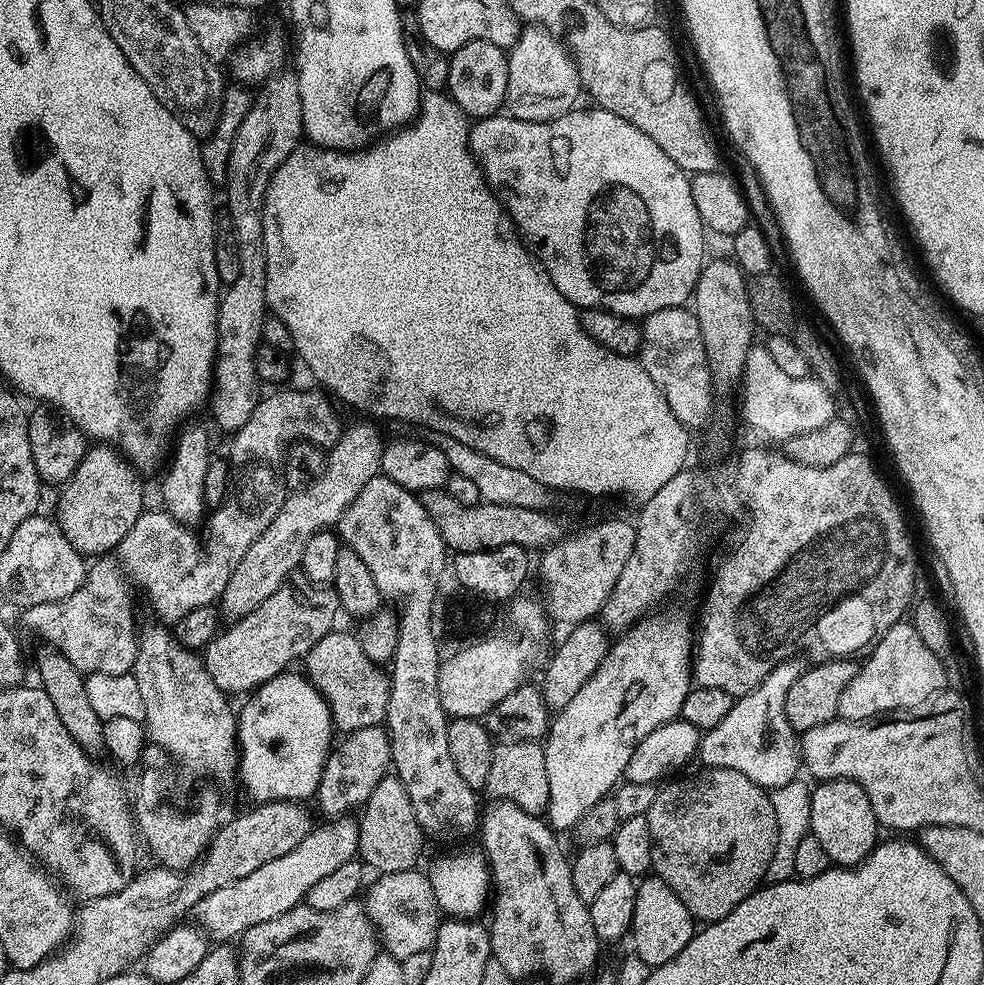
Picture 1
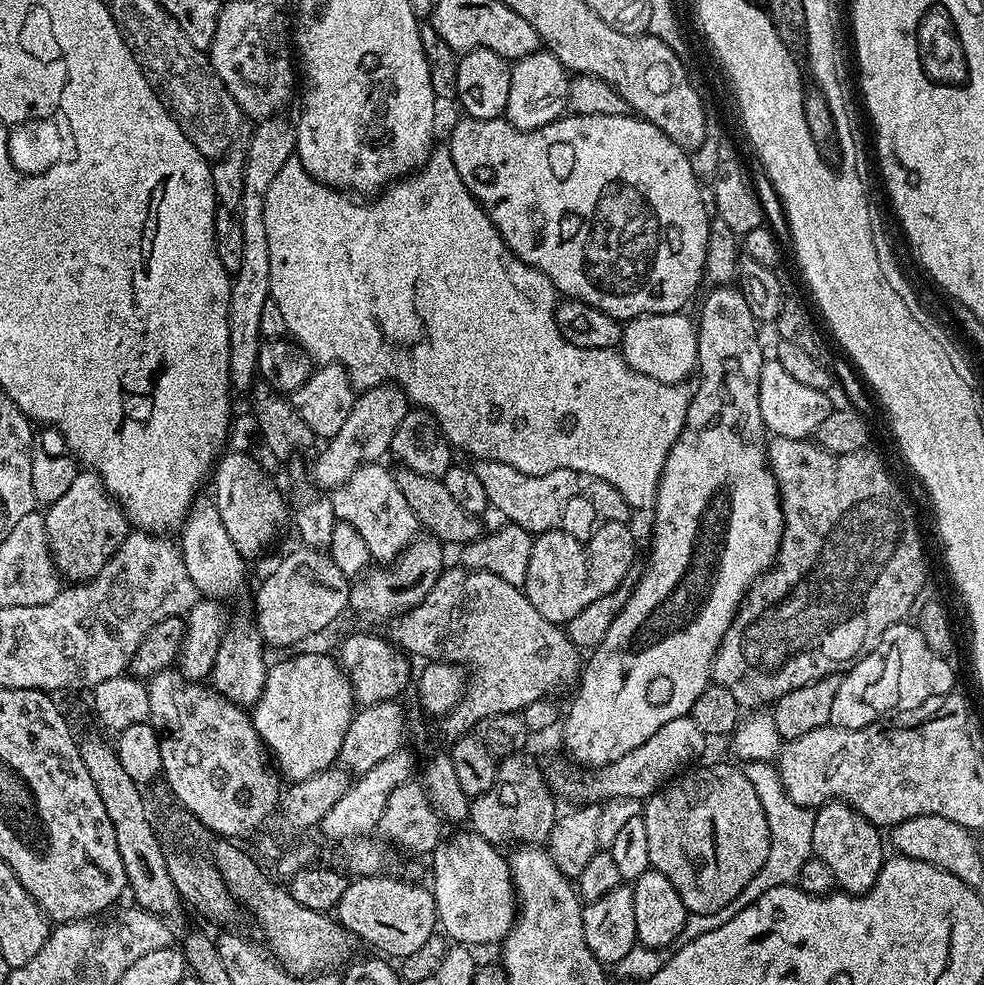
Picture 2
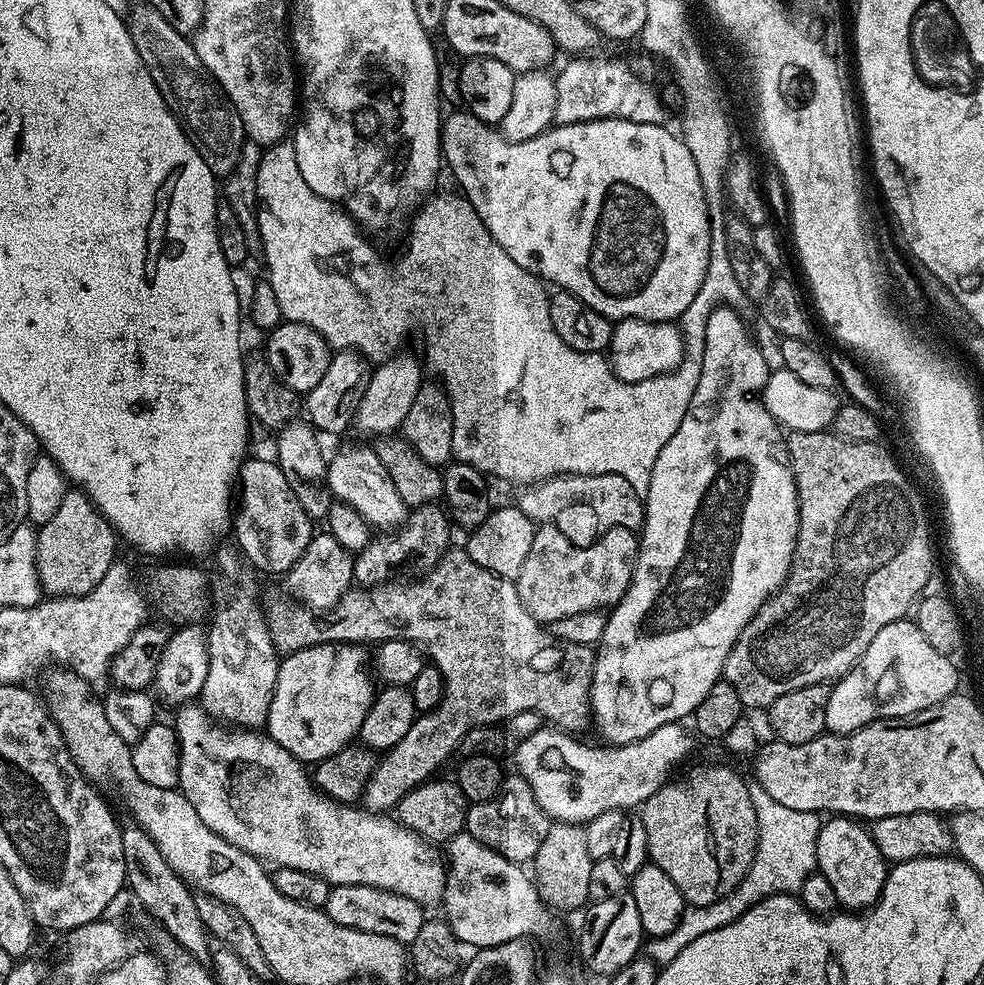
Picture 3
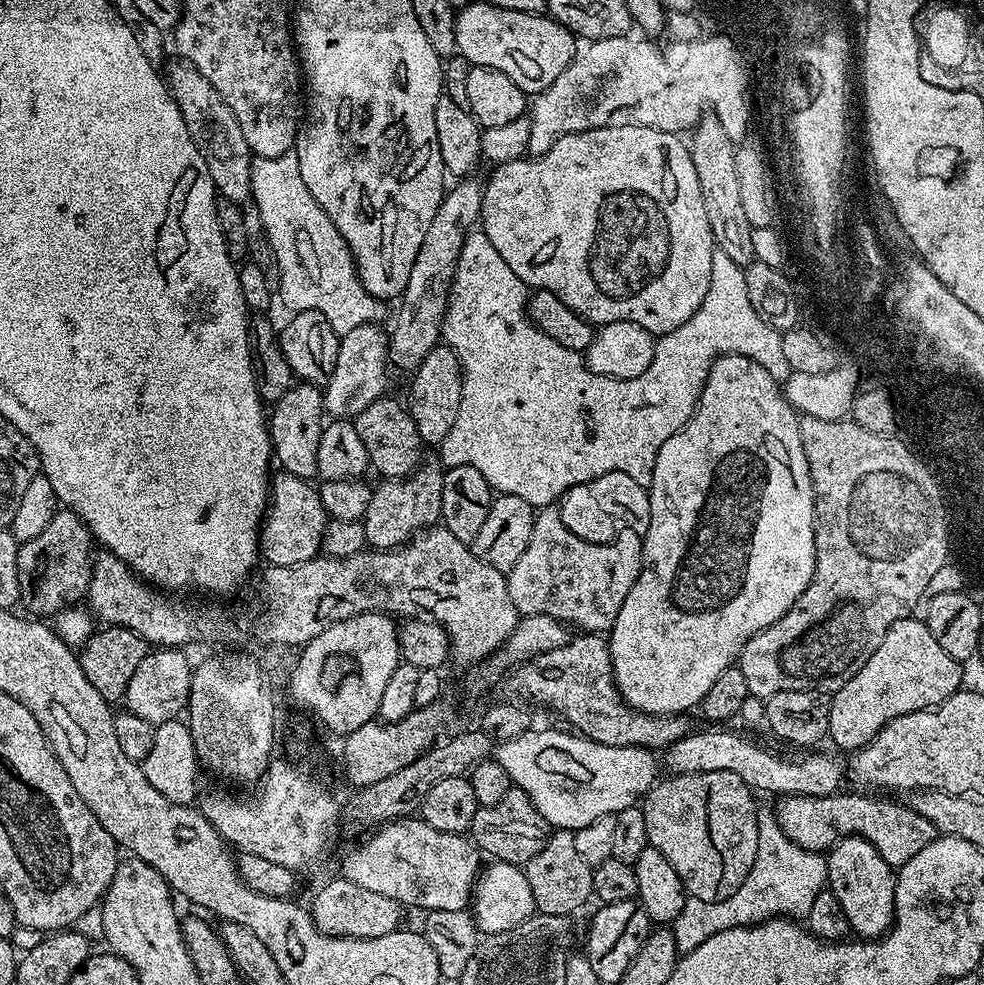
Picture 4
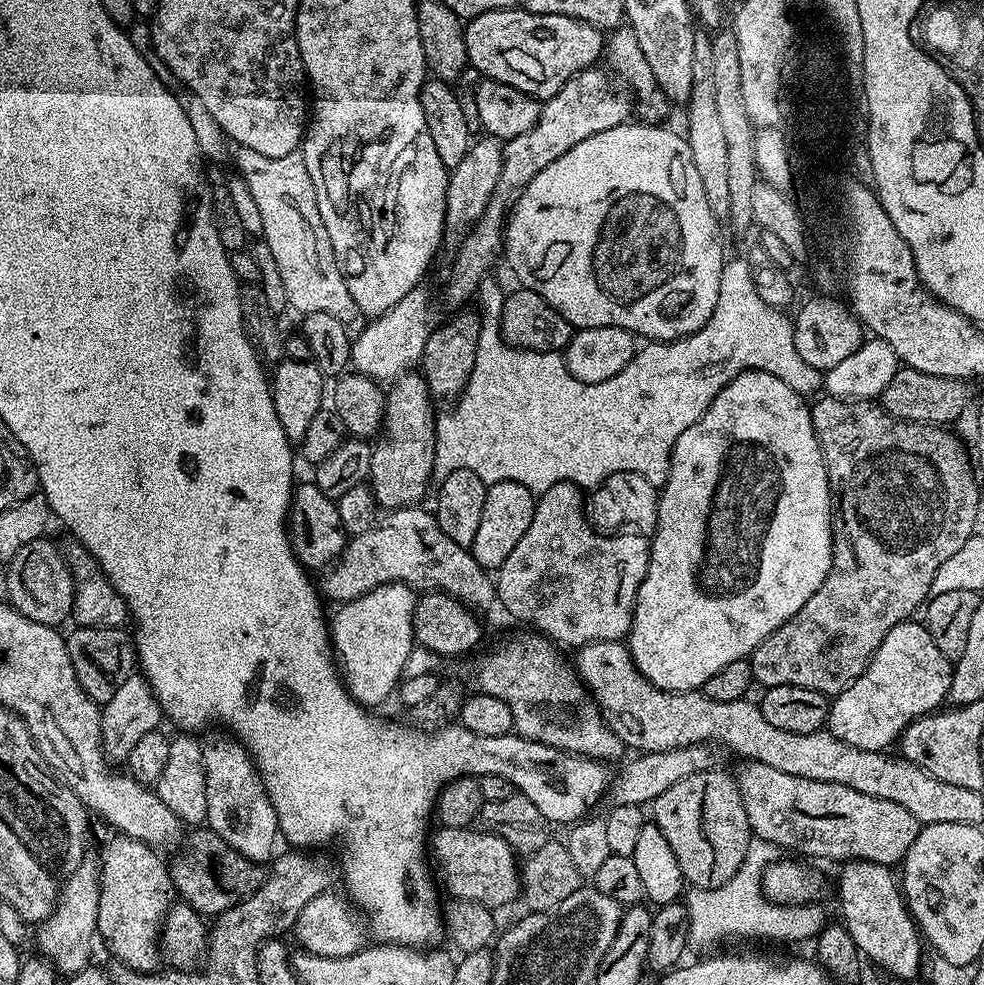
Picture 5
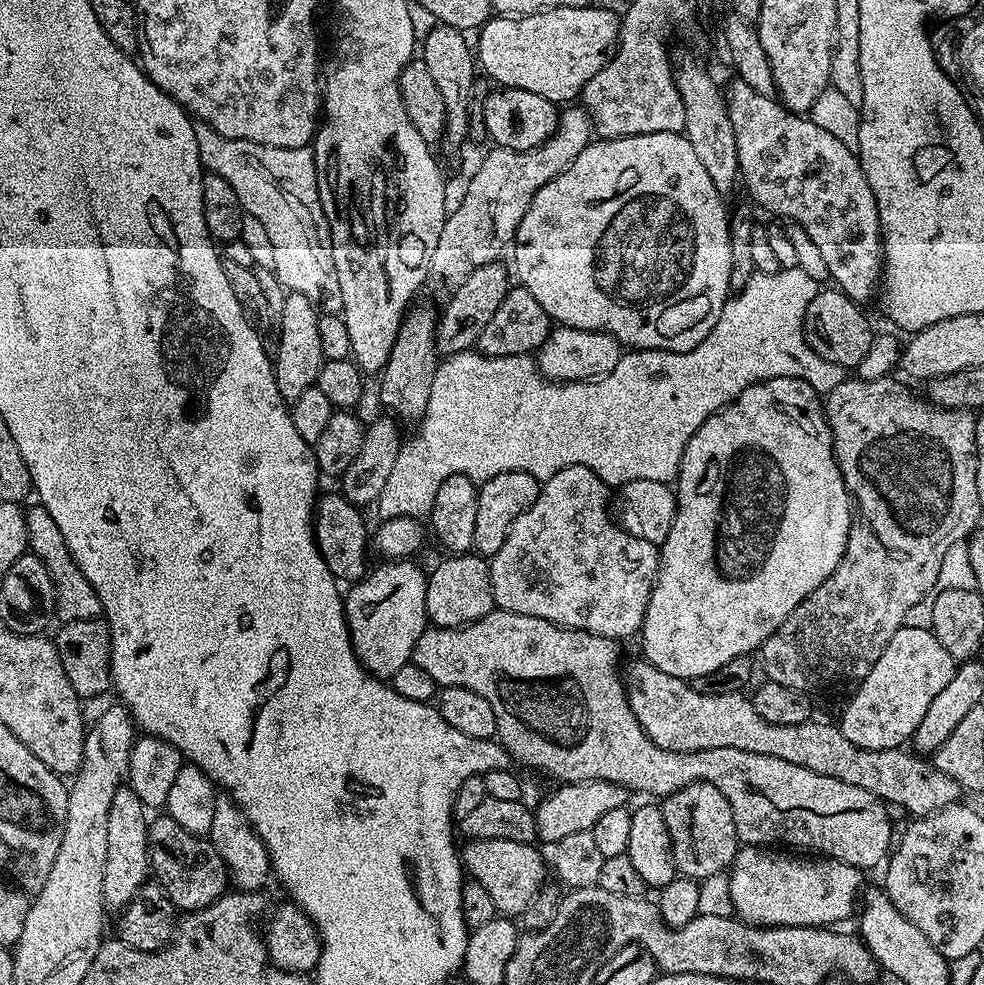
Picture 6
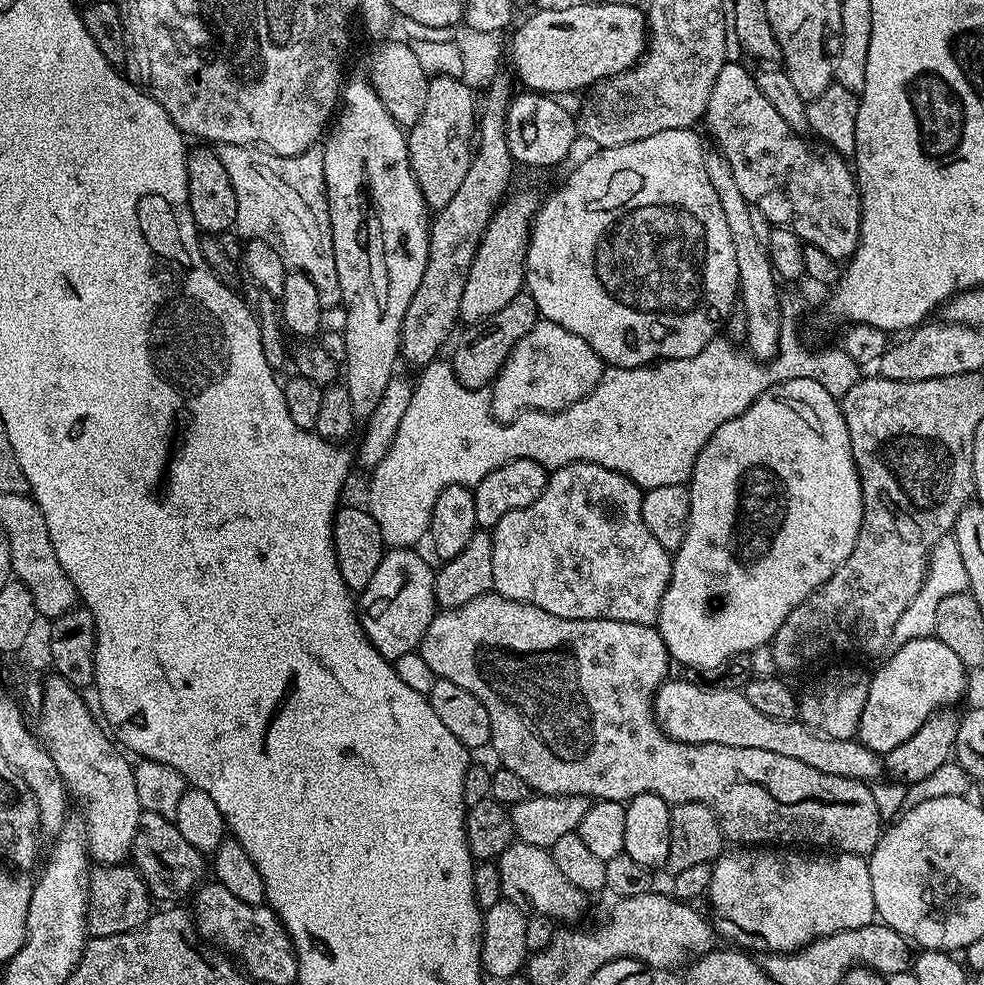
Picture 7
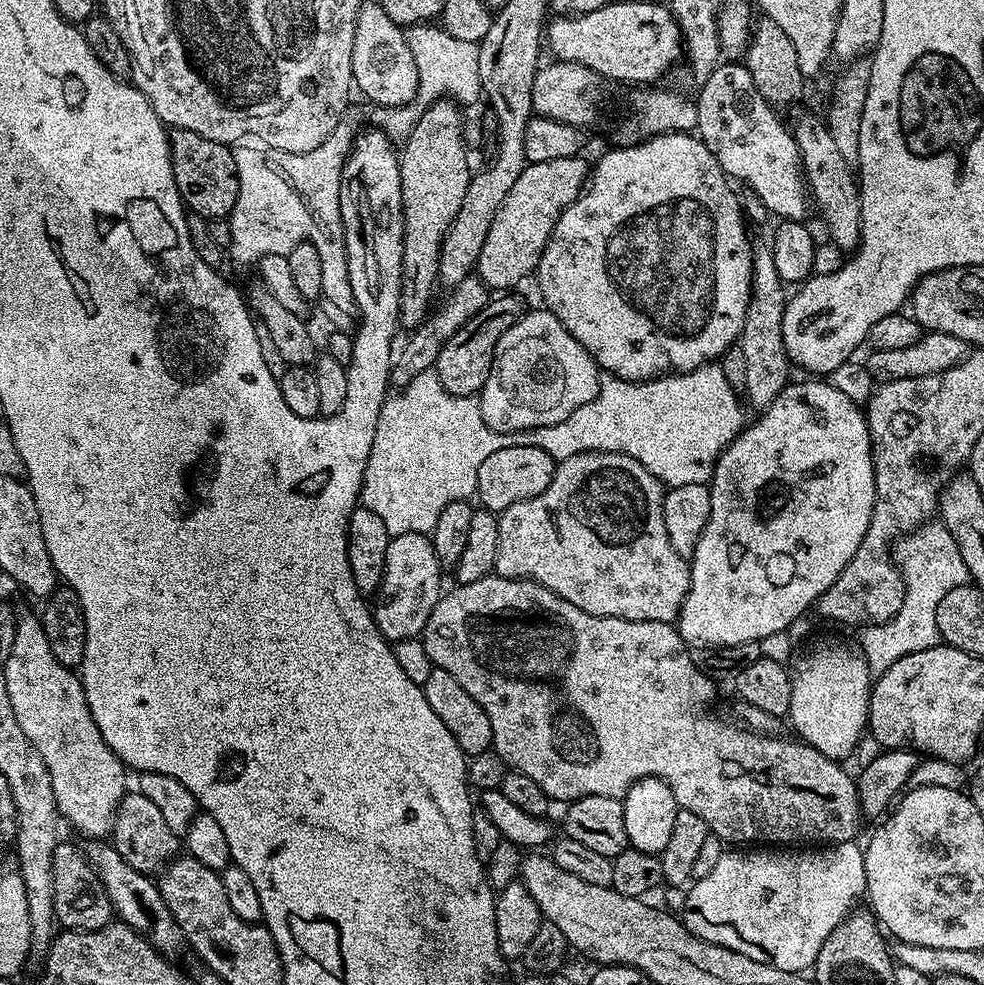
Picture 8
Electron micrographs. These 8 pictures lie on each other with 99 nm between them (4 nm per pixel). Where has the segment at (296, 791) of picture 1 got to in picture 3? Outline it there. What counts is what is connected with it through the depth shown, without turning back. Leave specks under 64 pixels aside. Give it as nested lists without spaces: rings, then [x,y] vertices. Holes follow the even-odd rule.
[[[315,644],[297,652],[287,653],[280,661],[278,682],[274,686],[274,698],[270,702],[270,714],[266,725],[267,735],[279,742],[290,754],[294,754],[308,766],[315,766],[327,756],[349,747],[359,737],[360,727],[372,705],[374,687],[370,671],[370,652],[364,644]]]

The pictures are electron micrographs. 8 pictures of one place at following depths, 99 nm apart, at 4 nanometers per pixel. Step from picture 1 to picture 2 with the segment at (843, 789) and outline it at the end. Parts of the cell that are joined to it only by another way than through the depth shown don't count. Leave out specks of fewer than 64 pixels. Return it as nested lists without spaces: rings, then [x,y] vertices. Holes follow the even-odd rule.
[[[843,802],[821,804],[815,809],[814,842],[815,859],[826,862],[836,879],[836,888],[849,894],[863,894],[876,885],[886,853],[880,841],[881,829],[870,823],[861,812]]]

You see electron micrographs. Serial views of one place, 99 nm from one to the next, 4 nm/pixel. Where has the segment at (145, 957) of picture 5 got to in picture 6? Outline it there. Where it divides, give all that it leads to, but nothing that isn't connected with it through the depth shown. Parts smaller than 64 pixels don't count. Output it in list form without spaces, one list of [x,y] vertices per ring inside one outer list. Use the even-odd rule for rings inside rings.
[[[121,786],[114,794],[110,818],[106,826],[106,874],[102,874],[102,894],[109,909],[123,910],[128,903],[137,899],[140,888],[149,879],[148,826],[149,817],[143,802],[134,790]]]

